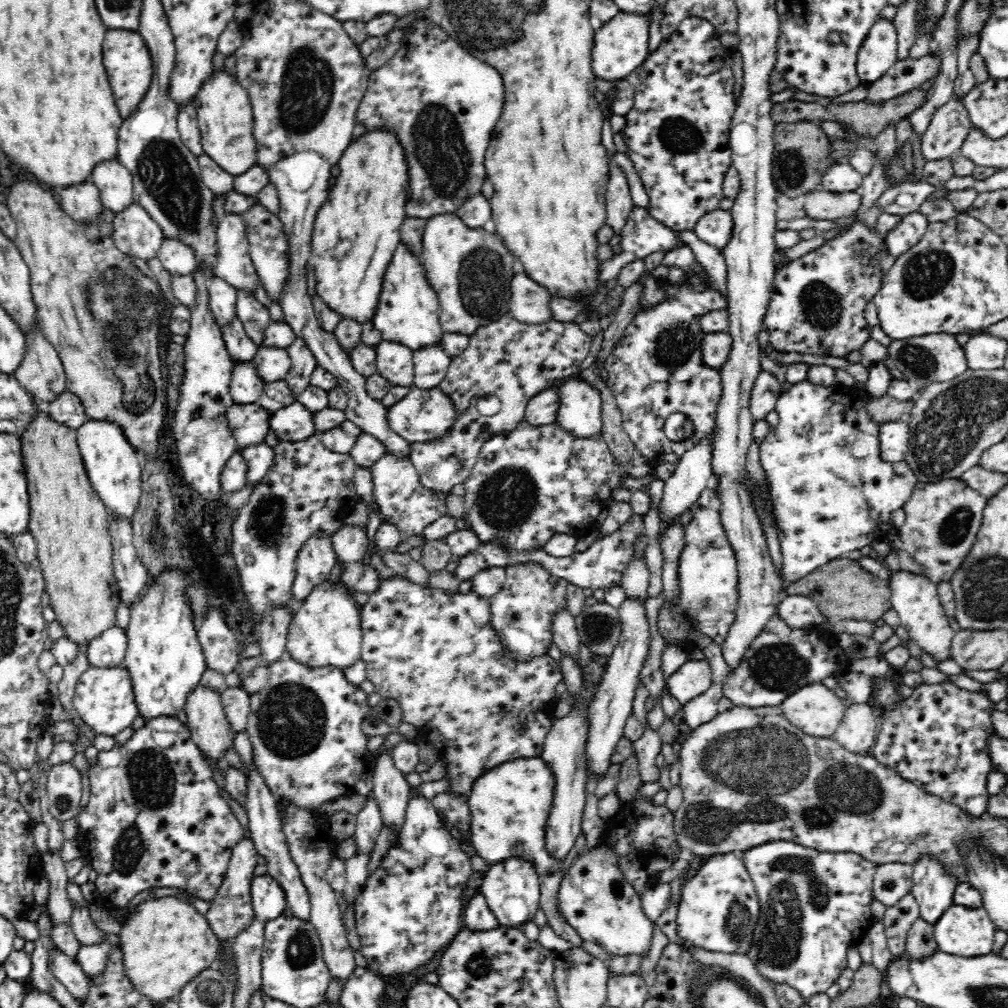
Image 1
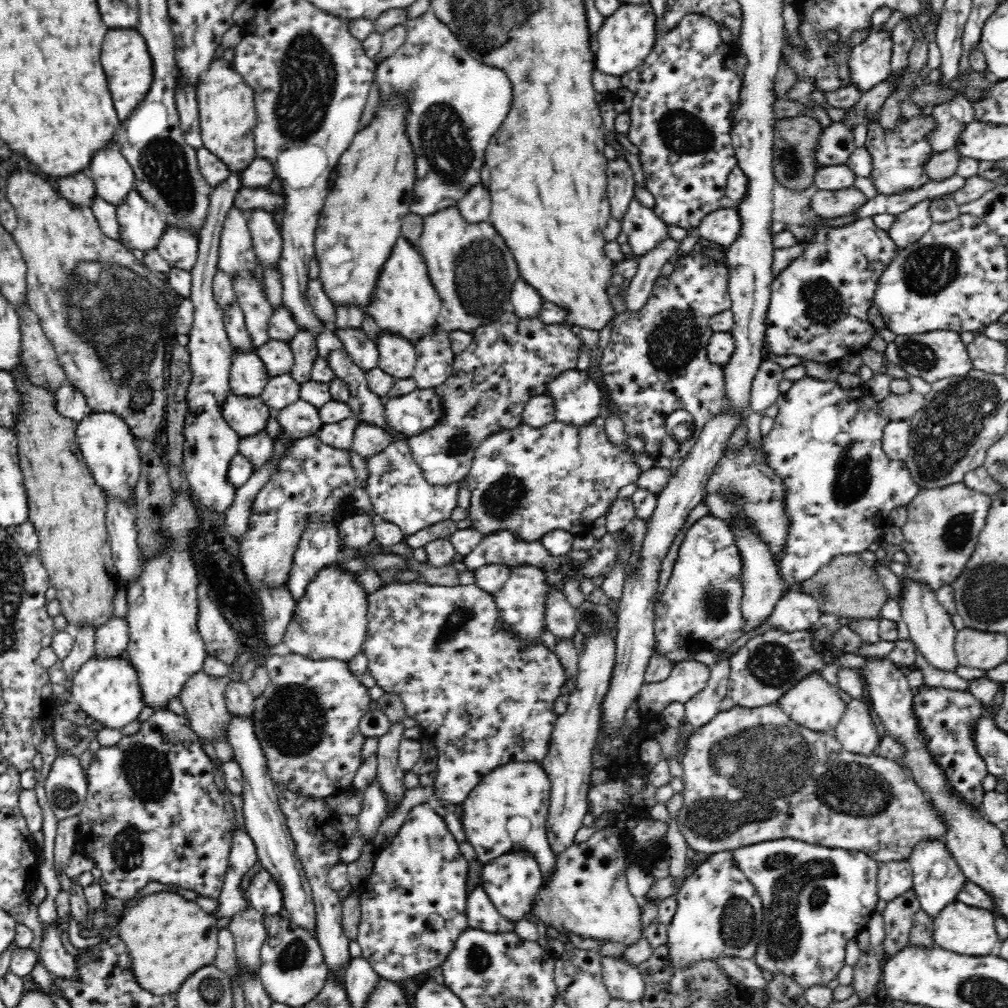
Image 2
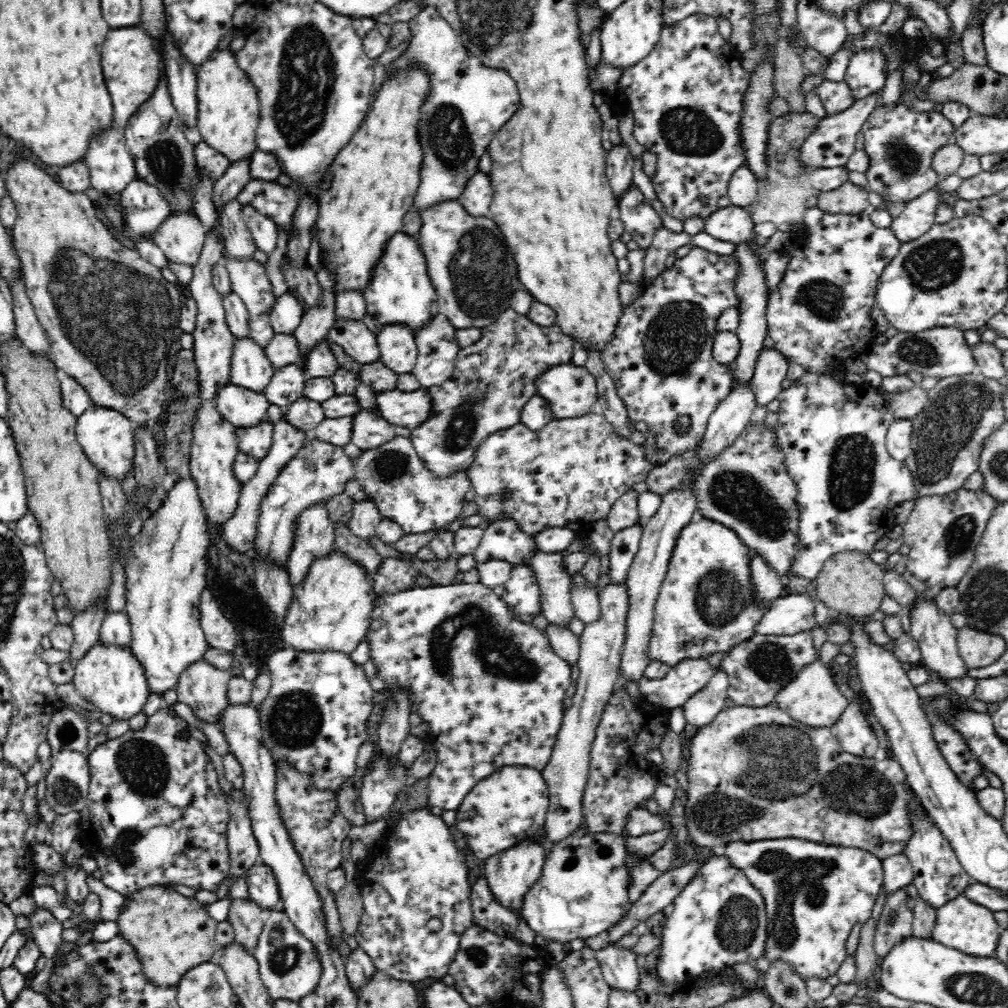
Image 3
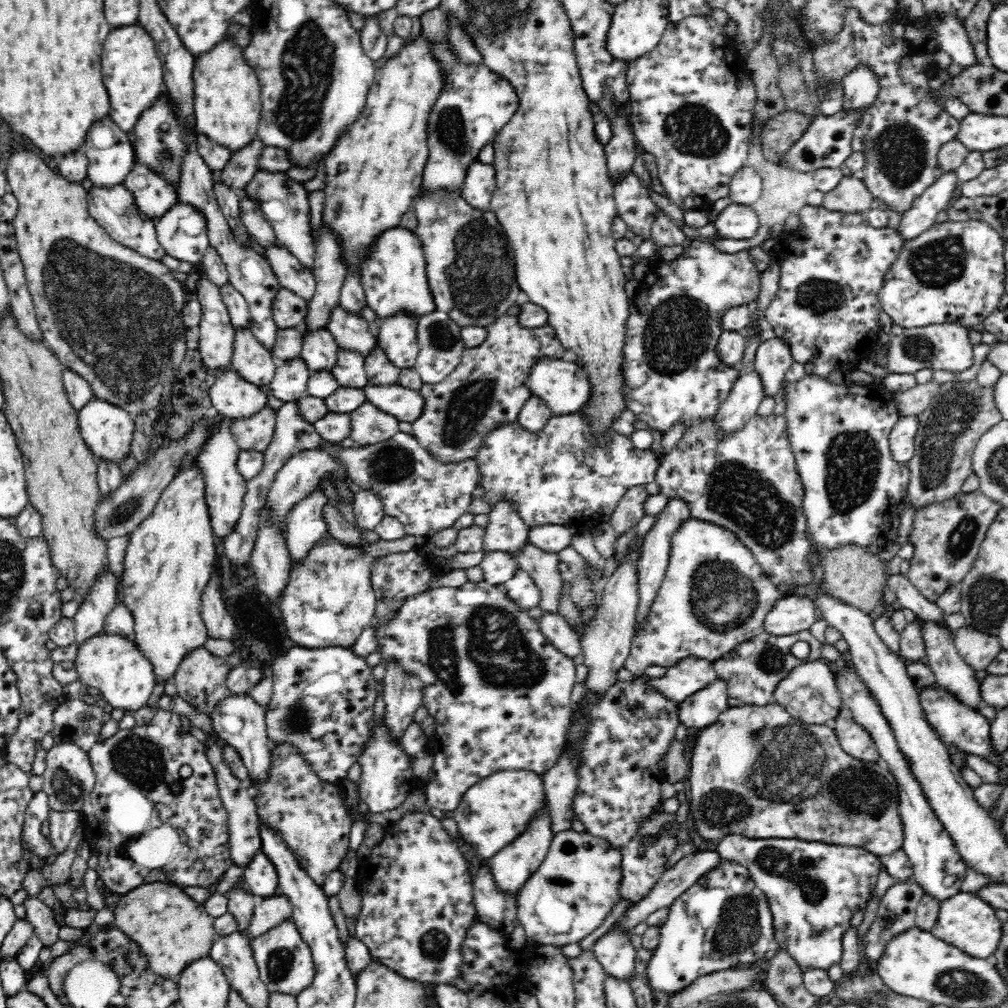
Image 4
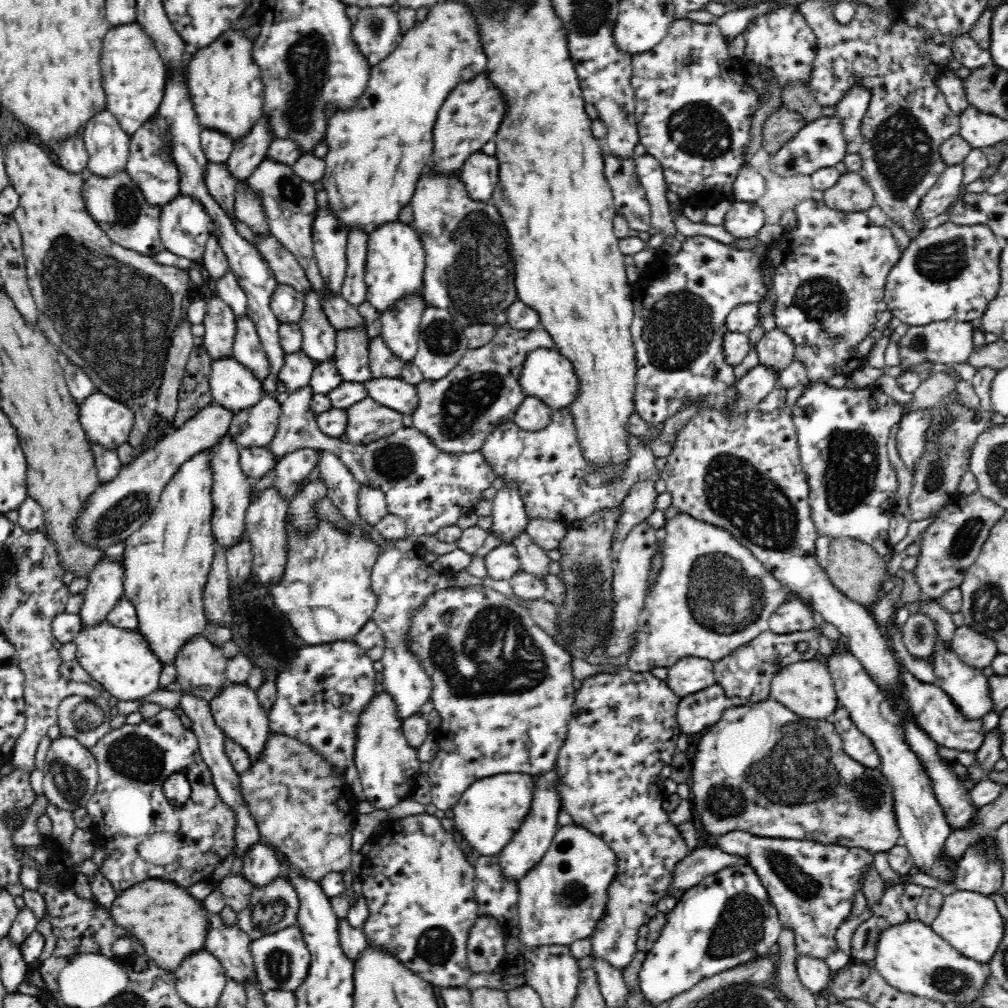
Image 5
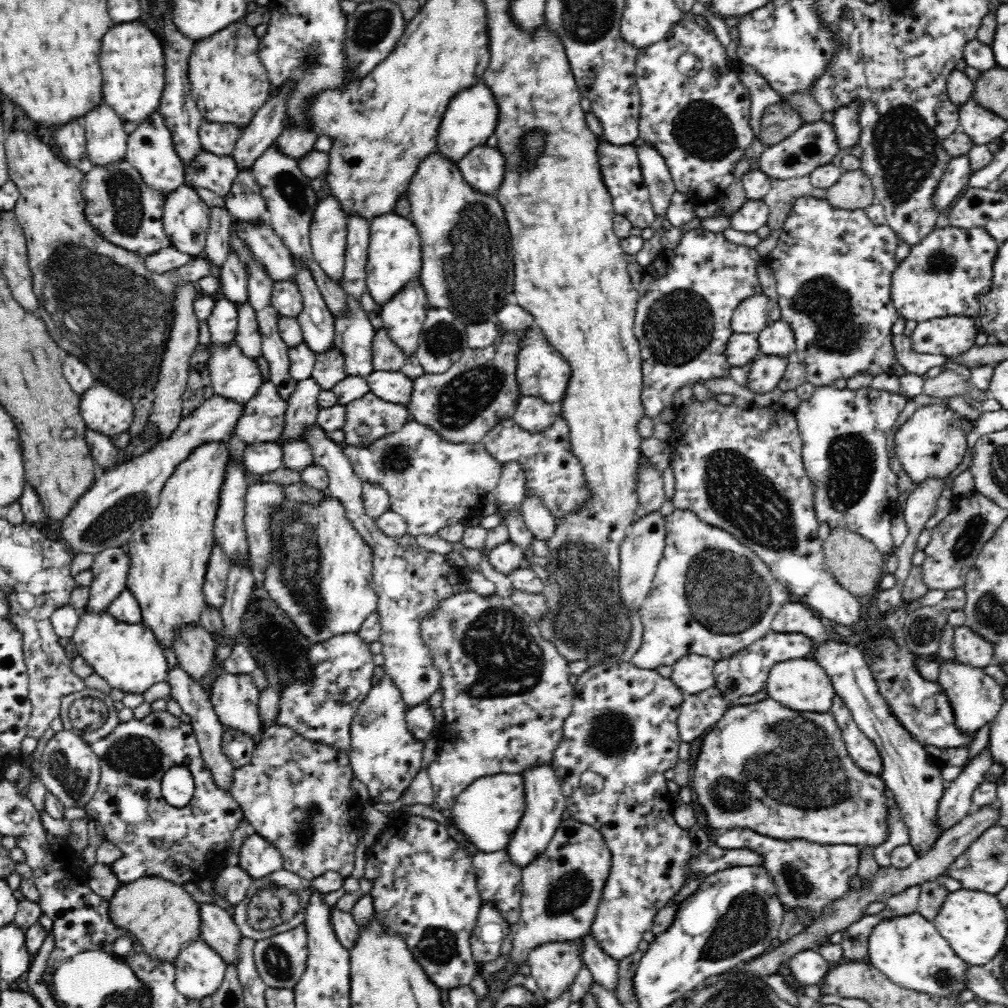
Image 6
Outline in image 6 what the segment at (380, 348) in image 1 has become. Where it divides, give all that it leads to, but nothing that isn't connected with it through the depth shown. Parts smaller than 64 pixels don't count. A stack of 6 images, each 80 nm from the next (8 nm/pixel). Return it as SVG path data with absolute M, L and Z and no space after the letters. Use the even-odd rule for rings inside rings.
M420 281L408 284L400 294L381 306L386 335L404 355L416 354L422 324L431 307Z

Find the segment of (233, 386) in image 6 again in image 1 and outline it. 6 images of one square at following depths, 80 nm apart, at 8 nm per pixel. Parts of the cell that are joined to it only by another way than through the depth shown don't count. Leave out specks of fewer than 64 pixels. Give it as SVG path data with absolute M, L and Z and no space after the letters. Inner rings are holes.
M233 403L228 408L227 420L236 439L236 452L265 442L264 439L271 430L269 416L268 411L257 403Z

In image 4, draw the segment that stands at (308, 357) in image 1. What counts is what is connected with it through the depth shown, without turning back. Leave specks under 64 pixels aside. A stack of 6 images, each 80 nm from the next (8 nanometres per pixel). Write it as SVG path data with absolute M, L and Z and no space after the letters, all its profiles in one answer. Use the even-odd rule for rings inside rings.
M322 227L315 244L317 247L315 248L312 271L317 283L316 294L309 300L306 316L304 316L302 324L298 326L302 336L327 328L330 315L338 306L340 292L348 273L342 259L340 259L342 258L342 247L340 247L340 239L336 235L332 235L328 229Z

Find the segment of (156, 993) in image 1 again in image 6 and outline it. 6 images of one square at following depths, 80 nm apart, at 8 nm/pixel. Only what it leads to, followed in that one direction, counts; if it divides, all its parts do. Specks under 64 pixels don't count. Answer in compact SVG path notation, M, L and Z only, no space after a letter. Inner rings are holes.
M144 877L118 886L109 902L109 915L116 926L134 934L144 946L144 952L156 956L158 961L175 964L180 951L200 938L200 904L179 885L160 877Z

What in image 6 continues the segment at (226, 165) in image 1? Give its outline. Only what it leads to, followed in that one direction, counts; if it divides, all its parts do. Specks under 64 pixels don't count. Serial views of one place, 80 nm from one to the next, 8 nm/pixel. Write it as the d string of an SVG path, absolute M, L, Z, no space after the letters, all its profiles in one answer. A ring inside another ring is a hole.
M240 19L195 43L188 62L188 80L203 120L236 125L242 130L269 99L269 76L258 58L258 40L254 28Z

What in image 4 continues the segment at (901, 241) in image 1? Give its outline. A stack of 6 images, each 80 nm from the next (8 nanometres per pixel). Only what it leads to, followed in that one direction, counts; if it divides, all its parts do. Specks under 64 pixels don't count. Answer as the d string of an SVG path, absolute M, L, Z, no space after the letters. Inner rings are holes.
M948 172L926 191L915 198L908 210L902 213L902 220L896 232L904 240L920 236L926 229L936 225L937 214L946 210L952 202L952 192L959 185L955 172Z

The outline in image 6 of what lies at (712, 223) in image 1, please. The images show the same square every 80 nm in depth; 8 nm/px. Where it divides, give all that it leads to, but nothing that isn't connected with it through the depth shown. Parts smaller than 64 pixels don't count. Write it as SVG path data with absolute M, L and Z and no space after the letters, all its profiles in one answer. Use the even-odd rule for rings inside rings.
M748 199L738 210L732 212L727 217L730 227L738 232L746 234L756 233L758 228L768 223L768 216L772 212L763 200Z

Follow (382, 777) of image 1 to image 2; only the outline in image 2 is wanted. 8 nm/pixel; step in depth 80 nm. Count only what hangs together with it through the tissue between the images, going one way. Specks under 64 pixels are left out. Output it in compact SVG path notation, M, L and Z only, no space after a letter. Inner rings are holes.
M402 723L391 724L390 731L379 737L375 755L378 759L378 769L374 781L386 795L386 812L390 817L397 813L408 790L404 785L405 772L398 765L398 746L404 730Z

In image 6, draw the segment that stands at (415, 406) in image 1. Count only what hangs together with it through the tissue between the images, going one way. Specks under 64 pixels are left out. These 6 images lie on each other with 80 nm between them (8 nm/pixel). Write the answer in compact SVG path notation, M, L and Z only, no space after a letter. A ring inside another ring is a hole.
M373 370L365 379L369 390L382 401L409 405L413 391L413 381L402 374L401 370L398 372L376 372Z

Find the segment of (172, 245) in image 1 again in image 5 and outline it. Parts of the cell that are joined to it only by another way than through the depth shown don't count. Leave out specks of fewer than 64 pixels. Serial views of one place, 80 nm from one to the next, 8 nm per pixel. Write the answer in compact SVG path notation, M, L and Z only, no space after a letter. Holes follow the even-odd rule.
M178 195L161 210L159 235L164 248L176 256L182 256L198 264L203 258L204 249L211 236L212 220L196 199Z

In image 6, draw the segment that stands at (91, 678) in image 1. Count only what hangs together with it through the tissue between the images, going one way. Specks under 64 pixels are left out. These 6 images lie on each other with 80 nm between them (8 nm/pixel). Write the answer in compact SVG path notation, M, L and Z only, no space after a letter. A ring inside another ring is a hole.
M83 610L79 618L80 624L71 638L77 655L112 689L123 691L126 695L142 695L151 686L166 680L166 656L153 633L143 624L130 625L118 622L108 612L86 613Z

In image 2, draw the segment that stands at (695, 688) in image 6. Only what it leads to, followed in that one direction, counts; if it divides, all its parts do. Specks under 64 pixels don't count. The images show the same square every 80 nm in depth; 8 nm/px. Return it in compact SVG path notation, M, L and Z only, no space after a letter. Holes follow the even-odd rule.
M696 660L681 661L673 666L664 682L644 684L637 698L641 714L660 713L672 702L683 705L688 703L696 694L707 688L710 680L709 668Z

